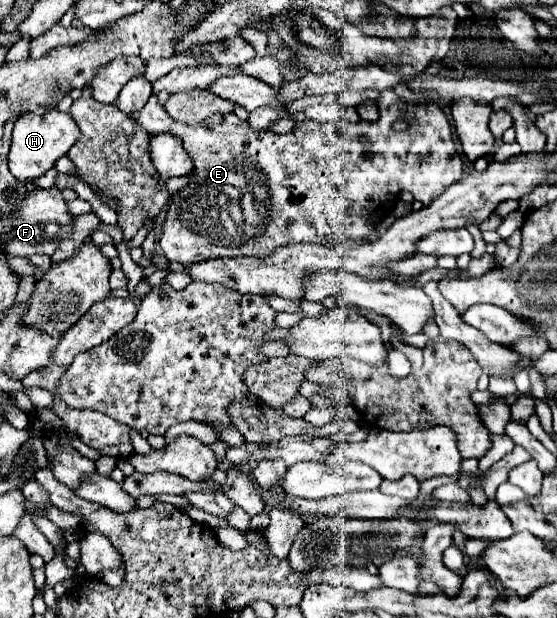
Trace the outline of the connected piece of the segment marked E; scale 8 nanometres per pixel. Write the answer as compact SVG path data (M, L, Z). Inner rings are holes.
M392 90L382 94L380 120L374 124L360 124L364 132L360 132L358 136L364 134L372 141L368 158L363 155L364 149L361 145L347 149L343 143L337 142L337 136L340 135L337 134L338 126L334 122L320 124L314 120L304 120L296 124L288 134L274 134L270 130L250 130L248 122L242 122L236 114L214 114L196 126L186 126L172 120L168 112L164 112L164 108L158 104L156 94L148 98L140 112L136 112L134 120L152 134L176 134L178 138L182 138L186 152L194 160L190 184L178 192L178 198L174 202L168 204L160 238L164 256L180 264L226 256L264 258L272 254L278 246L296 242L314 242L332 248L350 240L350 232L346 230L348 218L352 226L352 238L366 240L376 230L376 224L380 224L384 216L396 206L396 196L400 196L400 192L408 190L414 194L414 198L418 198L418 202L428 206L436 196L440 196L440 192L444 192L444 188L460 182L464 166L460 148L452 138L452 128L444 112L436 104L430 104L418 108L414 114L412 110L404 108L400 98ZM402 112L410 112L414 116L412 126L404 132L396 132L392 124L400 118Z

